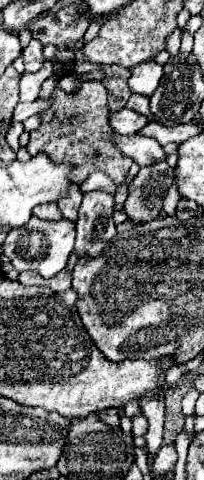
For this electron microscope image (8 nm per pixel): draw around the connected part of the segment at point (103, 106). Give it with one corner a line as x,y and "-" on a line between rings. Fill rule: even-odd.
85,81
77,93
63,93
57,89
51,95
51,109
41,113
39,117
43,119
41,127
31,133
27,151
31,155
45,153
49,159
55,163
69,163
73,167
73,183
81,185
89,173
93,171
103,171
111,177
115,185
119,185
133,161
123,157
117,147
109,145
109,135
111,135
111,125
109,125
109,107
107,107
107,91
101,81

